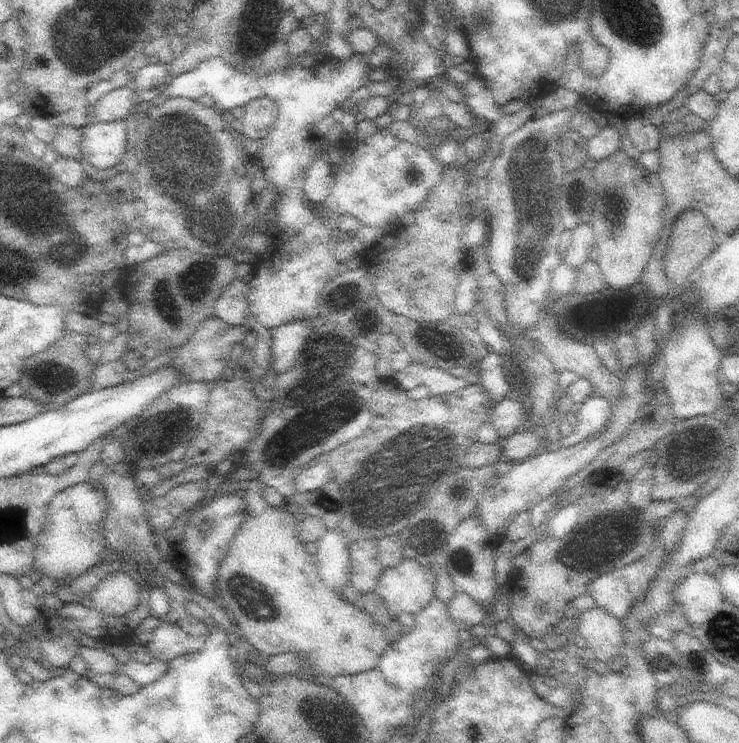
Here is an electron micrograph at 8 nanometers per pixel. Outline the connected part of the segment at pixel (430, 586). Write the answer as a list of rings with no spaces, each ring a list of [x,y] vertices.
[[[405,560],[397,568],[383,570],[375,594],[395,616],[421,614],[435,600],[435,574],[431,566]]]

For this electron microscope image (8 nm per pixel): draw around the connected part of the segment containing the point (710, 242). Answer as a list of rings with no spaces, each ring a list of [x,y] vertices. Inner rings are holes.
[[[685,210],[677,218],[677,222],[671,230],[671,236],[669,236],[669,250],[665,254],[665,274],[675,286],[685,288],[691,272],[693,270],[697,272],[697,268],[715,252],[715,248],[717,248],[715,234],[719,234],[719,232],[709,222],[709,218],[705,214],[701,214],[699,210]]]

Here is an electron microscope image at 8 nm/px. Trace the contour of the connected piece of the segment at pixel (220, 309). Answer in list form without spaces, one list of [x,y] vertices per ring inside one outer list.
[[[239,280],[231,282],[223,290],[223,294],[217,298],[215,304],[215,316],[219,316],[225,324],[231,326],[243,326],[249,322],[249,310],[247,310],[247,286]]]

